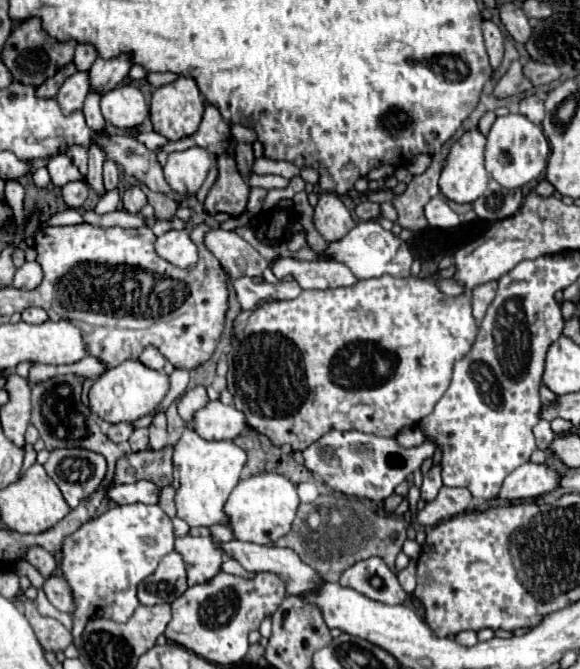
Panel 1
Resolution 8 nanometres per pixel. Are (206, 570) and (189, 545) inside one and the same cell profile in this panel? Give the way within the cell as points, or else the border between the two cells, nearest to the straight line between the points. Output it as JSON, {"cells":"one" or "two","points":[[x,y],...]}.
{"cells":"one","points":[[203,552]]}

